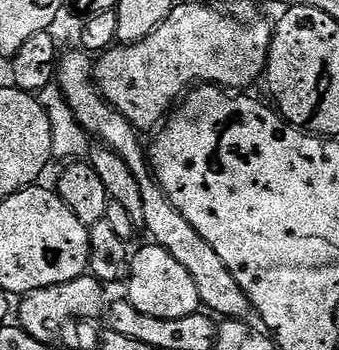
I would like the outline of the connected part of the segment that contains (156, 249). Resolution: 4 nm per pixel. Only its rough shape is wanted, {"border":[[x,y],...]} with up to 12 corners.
{"border":[[165,248],[129,258],[126,301],[161,320],[198,314],[193,276]]}

